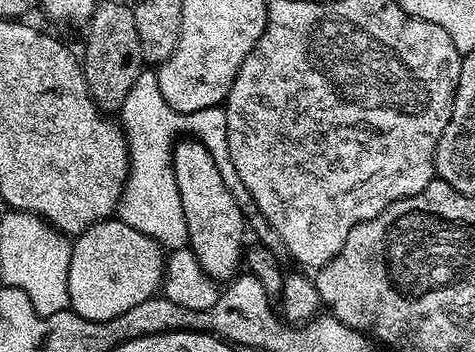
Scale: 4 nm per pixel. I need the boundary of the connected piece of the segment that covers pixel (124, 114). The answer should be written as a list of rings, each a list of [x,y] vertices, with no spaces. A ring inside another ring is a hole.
[[[142,70],[134,86],[130,86],[130,94],[126,94],[122,102],[118,123],[123,128],[128,143],[128,177],[120,195],[118,218],[126,222],[126,226],[138,230],[138,234],[154,238],[165,250],[185,247],[188,243],[188,231],[186,214],[182,214],[178,182],[174,178],[174,141],[181,134],[191,134],[195,139],[205,142],[227,141],[228,131],[223,107],[175,112],[166,102],[166,98],[162,98],[162,90],[158,90],[155,71]]]

